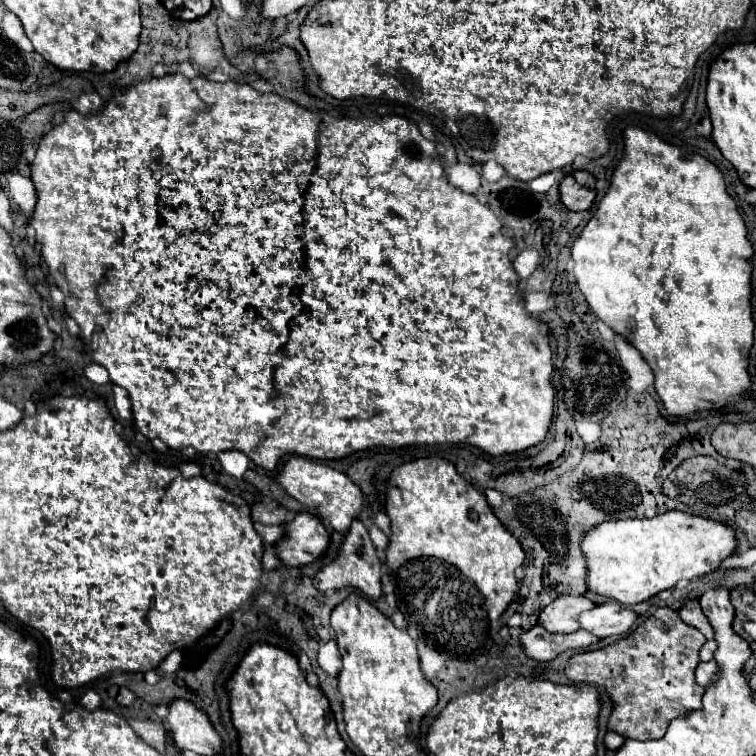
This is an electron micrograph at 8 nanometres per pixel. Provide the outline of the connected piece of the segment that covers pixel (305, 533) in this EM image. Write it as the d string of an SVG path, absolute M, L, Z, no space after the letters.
M300 512L284 528L288 536L276 546L276 552L286 566L306 566L326 554L330 534L318 516Z

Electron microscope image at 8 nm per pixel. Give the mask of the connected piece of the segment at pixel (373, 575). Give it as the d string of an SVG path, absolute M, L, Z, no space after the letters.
M354 520L344 542L340 548L340 554L336 556L336 560L332 560L332 564L324 566L316 578L314 578L314 586L320 592L326 590L342 590L342 588L358 588L360 592L364 592L368 598L380 598L382 596L382 562L376 556L376 548L368 536L368 530L364 528L364 524L360 520Z

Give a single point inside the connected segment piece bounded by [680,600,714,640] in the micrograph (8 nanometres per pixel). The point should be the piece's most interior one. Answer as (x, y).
(691, 613)

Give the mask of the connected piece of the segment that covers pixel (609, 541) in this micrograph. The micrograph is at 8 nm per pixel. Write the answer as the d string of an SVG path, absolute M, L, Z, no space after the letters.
M670 510L666 514L654 518L628 518L616 522L602 522L594 530L590 530L582 542L582 552L588 562L588 588L596 594L612 598L624 606L634 606L656 596L662 590L674 588L680 580L694 580L706 574L712 574L720 568L720 564L736 554L736 534L734 528L704 516L694 516L678 510Z

